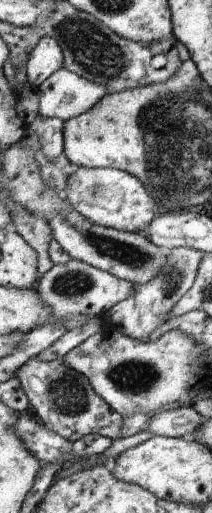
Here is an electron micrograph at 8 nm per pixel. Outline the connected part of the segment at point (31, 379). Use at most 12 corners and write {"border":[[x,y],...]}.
{"border":[[30,358],[16,372],[44,426],[76,442],[123,438],[90,380]]}

